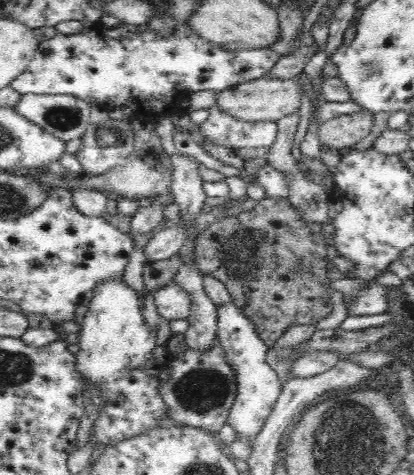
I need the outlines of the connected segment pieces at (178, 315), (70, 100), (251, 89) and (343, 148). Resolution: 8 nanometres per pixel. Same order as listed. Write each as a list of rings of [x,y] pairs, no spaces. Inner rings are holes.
[[[168,284],[154,292],[155,304],[163,318],[168,320],[187,319],[192,312],[192,301],[188,291],[178,284]]]
[[[26,94],[16,104],[15,111],[67,142],[86,132],[91,105],[68,94]]]
[[[260,77],[249,82],[232,85],[218,94],[216,106],[220,111],[227,112],[236,120],[251,122],[277,121],[301,108],[302,87],[296,78],[272,79]]]
[[[365,110],[328,119],[318,127],[319,141],[324,148],[343,154],[370,134],[370,128],[374,124],[373,115],[374,113]]]

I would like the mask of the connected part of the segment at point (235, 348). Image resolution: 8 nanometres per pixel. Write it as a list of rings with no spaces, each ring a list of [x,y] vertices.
[[[232,301],[218,308],[217,337],[225,352],[226,364],[235,372],[237,384],[236,398],[229,412],[227,422],[236,430],[236,436],[254,442],[255,436],[262,430],[266,419],[279,399],[283,383],[277,372],[267,363],[269,346],[258,335],[256,323]]]

